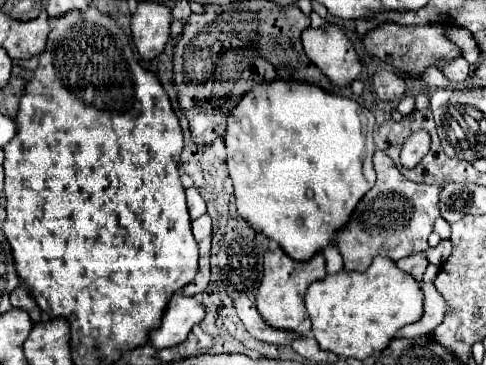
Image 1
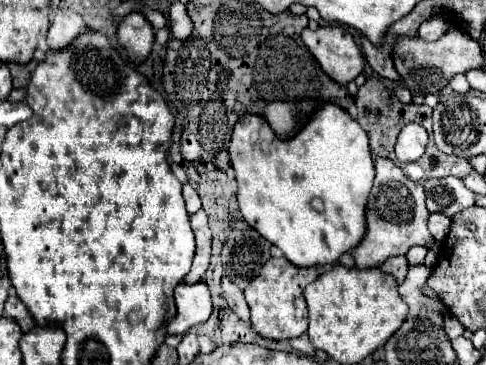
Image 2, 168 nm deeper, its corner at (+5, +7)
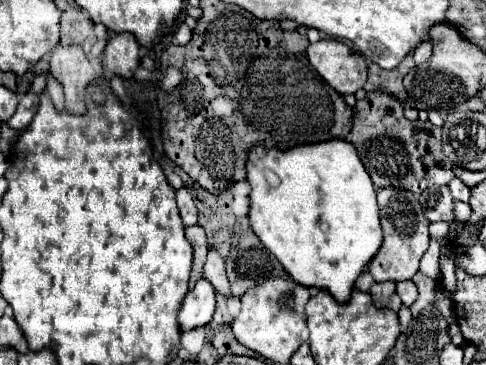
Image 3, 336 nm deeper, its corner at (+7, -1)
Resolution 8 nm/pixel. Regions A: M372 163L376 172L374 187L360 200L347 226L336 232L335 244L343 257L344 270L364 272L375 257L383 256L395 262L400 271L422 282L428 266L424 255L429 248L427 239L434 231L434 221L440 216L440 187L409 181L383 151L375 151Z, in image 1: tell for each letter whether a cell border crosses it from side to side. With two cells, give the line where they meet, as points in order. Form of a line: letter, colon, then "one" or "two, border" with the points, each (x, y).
A: two, border (423, 252), (414, 252), (402, 256), (396, 262)

